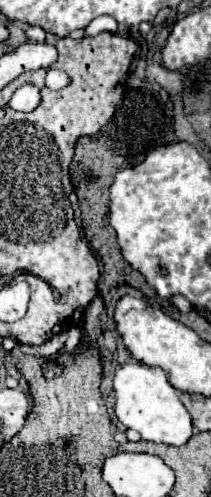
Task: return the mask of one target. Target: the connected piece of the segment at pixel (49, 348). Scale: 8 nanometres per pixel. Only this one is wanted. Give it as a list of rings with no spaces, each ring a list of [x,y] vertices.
[[[62,331],[59,333],[59,336],[49,339],[49,342],[45,342],[43,346],[25,346],[25,344],[23,344],[23,346],[21,346],[21,352],[23,352],[23,354],[48,358],[58,353],[65,345],[67,337],[67,331]]]

